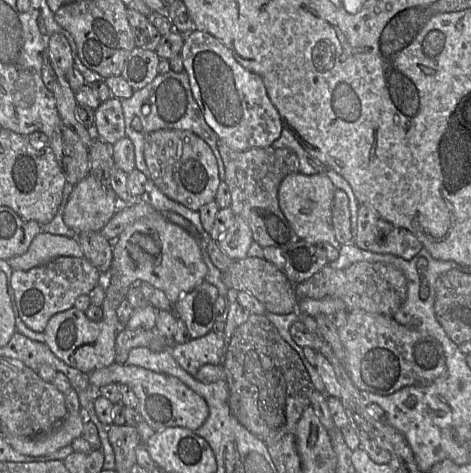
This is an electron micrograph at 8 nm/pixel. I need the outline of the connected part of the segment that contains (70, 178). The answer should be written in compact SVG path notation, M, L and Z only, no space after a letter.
M62 121L51 136L50 147L65 174L67 183L76 185L91 173L89 147Z

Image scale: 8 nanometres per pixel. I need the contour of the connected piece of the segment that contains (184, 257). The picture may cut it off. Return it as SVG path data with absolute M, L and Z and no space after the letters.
M154 213L129 225L113 241L113 261L111 275L120 277L122 299L126 299L129 288L140 282L146 282L162 290L174 305L179 298L206 281L208 267L202 257L198 240L179 225L169 221L163 213Z

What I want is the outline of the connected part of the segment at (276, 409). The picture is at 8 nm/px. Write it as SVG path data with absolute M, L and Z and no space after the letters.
M251 314L246 322L236 327L226 354L224 354L223 366L226 373L228 399L231 413L247 430L264 443L274 443L286 434L294 434L302 412L311 405L310 398L312 393L315 391L315 388L311 382L308 371L299 357L299 354L282 338L277 328L270 322L265 314Z

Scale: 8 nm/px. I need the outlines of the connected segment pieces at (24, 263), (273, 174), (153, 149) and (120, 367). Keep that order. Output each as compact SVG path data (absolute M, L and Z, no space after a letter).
M41 231L26 253L13 257L8 262L14 270L30 270L62 256L84 257L77 239Z
M218 138L217 146L225 167L225 180L231 193L230 207L235 215L248 223L255 242L263 248L278 247L284 251L301 240L282 212L278 201L281 181L290 173L299 171L299 160L289 148L255 147L237 151Z
M159 129L149 133L144 157L151 180L168 198L193 211L214 200L220 184L217 160L210 146L193 132Z
M115 362L92 372L90 381L96 391L110 383L130 386L139 400L139 413L155 432L170 427L183 427L195 431L206 421L209 415L209 408L205 399L186 386L180 379L171 375Z

